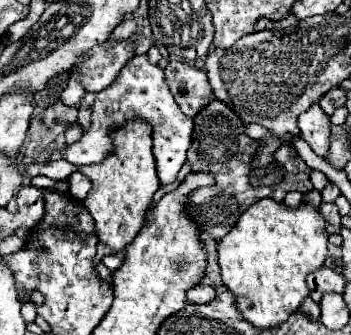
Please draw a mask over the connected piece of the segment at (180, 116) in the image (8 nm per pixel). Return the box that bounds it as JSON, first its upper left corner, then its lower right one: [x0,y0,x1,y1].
[63,54,193,186]

